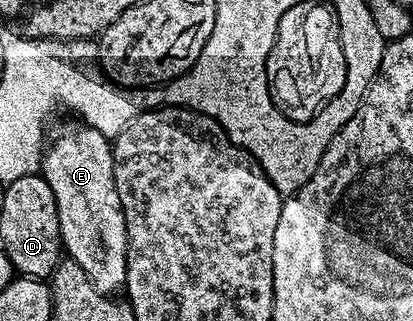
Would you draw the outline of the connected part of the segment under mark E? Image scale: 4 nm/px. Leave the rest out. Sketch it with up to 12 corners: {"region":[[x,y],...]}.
{"region":[[76,122],[42,156],[63,251],[98,291],[126,282],[109,137]]}

